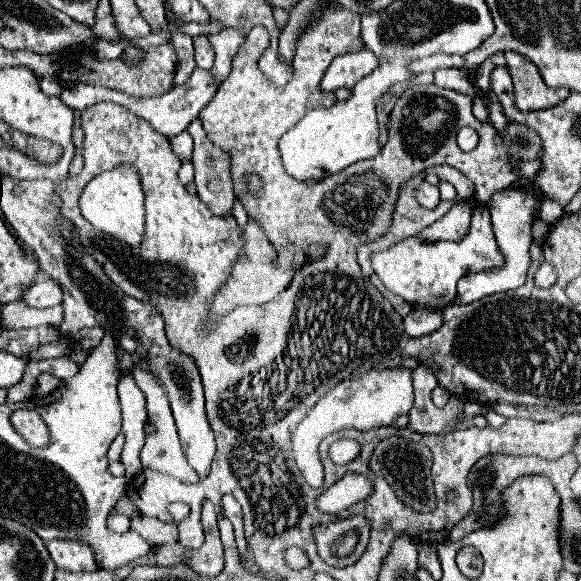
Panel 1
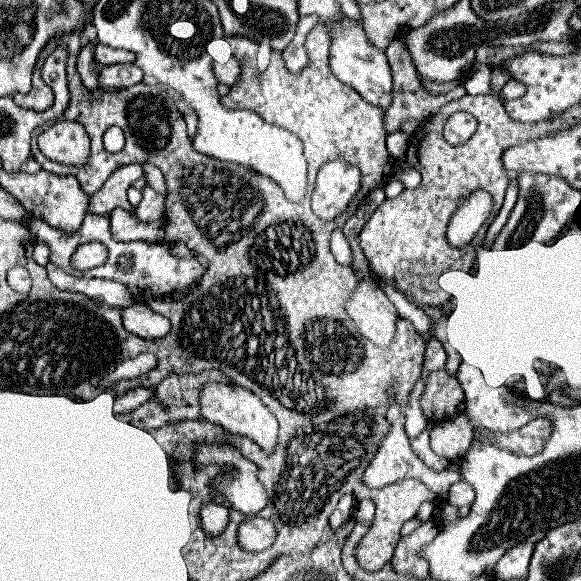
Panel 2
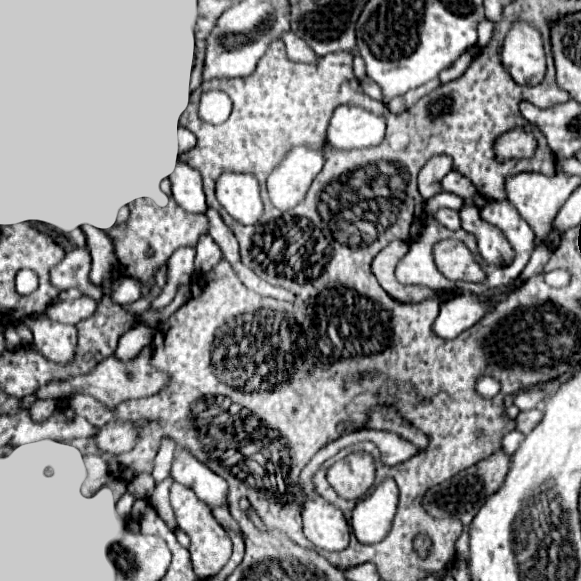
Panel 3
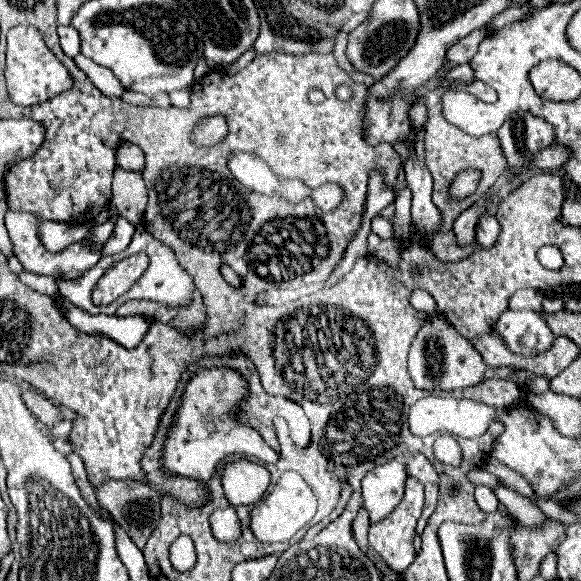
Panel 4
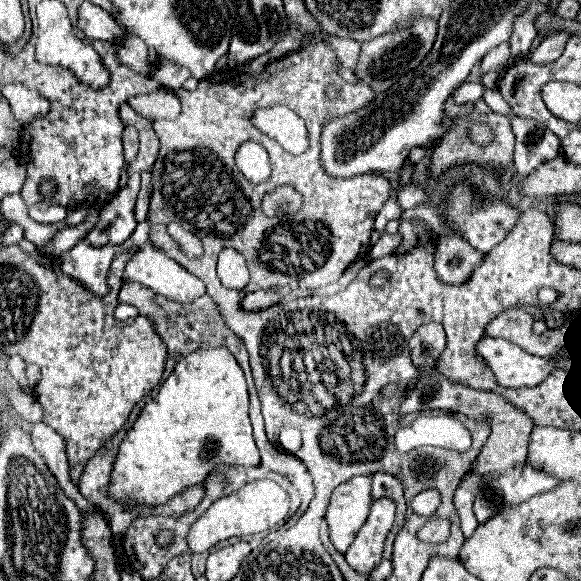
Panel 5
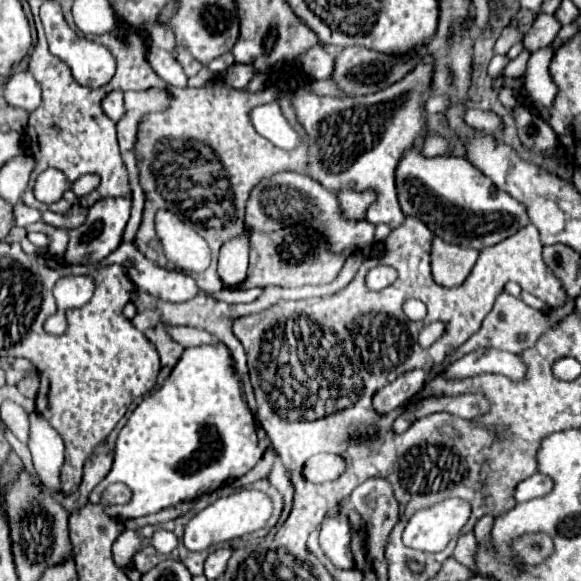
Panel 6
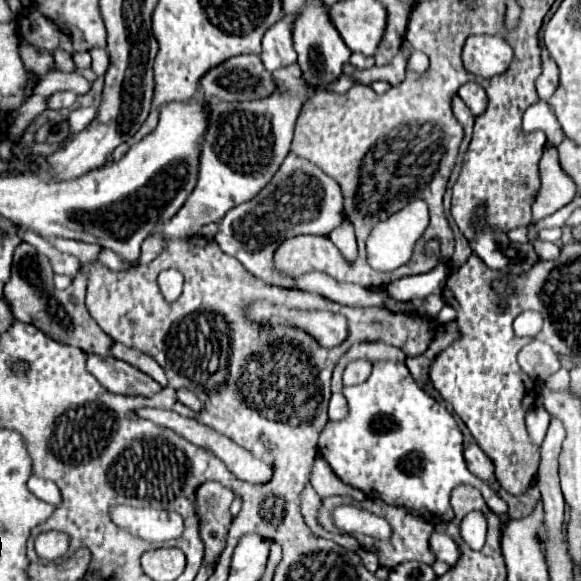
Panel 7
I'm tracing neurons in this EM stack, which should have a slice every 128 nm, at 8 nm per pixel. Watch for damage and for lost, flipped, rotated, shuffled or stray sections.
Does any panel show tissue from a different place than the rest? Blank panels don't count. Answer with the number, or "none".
none

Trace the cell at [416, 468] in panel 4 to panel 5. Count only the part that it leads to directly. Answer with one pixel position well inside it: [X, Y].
[382, 485]

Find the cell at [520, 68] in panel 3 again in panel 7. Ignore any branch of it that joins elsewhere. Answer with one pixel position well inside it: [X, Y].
[486, 57]

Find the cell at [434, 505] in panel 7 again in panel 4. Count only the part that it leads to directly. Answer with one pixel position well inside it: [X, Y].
[206, 429]

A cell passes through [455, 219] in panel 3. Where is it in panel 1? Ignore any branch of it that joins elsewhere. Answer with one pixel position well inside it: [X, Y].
[427, 196]

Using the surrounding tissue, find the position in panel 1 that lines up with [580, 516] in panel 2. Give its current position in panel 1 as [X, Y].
[0, 516]

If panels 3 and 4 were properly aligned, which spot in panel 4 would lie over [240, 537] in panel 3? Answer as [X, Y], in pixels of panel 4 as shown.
[364, 531]

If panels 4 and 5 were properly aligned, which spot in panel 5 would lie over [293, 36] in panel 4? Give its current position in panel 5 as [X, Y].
[318, 37]

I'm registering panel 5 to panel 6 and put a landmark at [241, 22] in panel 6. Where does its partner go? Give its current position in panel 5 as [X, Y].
[241, 22]

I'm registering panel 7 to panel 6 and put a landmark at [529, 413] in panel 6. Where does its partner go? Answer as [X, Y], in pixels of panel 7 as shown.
[51, 413]

